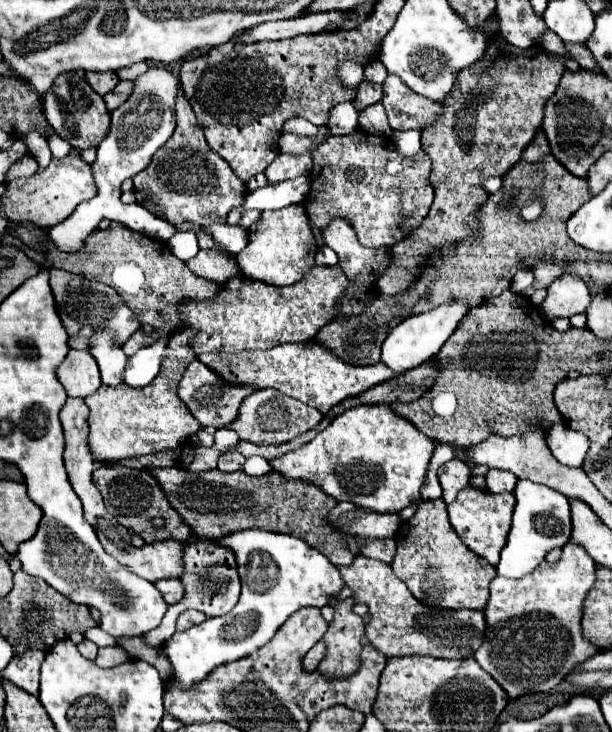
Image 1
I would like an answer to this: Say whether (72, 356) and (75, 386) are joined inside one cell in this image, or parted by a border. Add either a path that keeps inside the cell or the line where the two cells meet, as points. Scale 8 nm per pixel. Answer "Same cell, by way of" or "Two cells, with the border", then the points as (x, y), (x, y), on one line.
Same cell, by way of (77, 371)

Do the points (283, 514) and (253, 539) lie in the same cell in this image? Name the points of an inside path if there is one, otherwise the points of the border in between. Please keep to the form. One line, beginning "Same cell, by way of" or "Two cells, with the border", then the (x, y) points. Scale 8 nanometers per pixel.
Two cells, with the border (217, 540), (229, 536), (231, 533), (238, 533), (249, 529), (260, 529), (300, 537), (305, 543), (313, 546), (319, 553), (322, 553)

